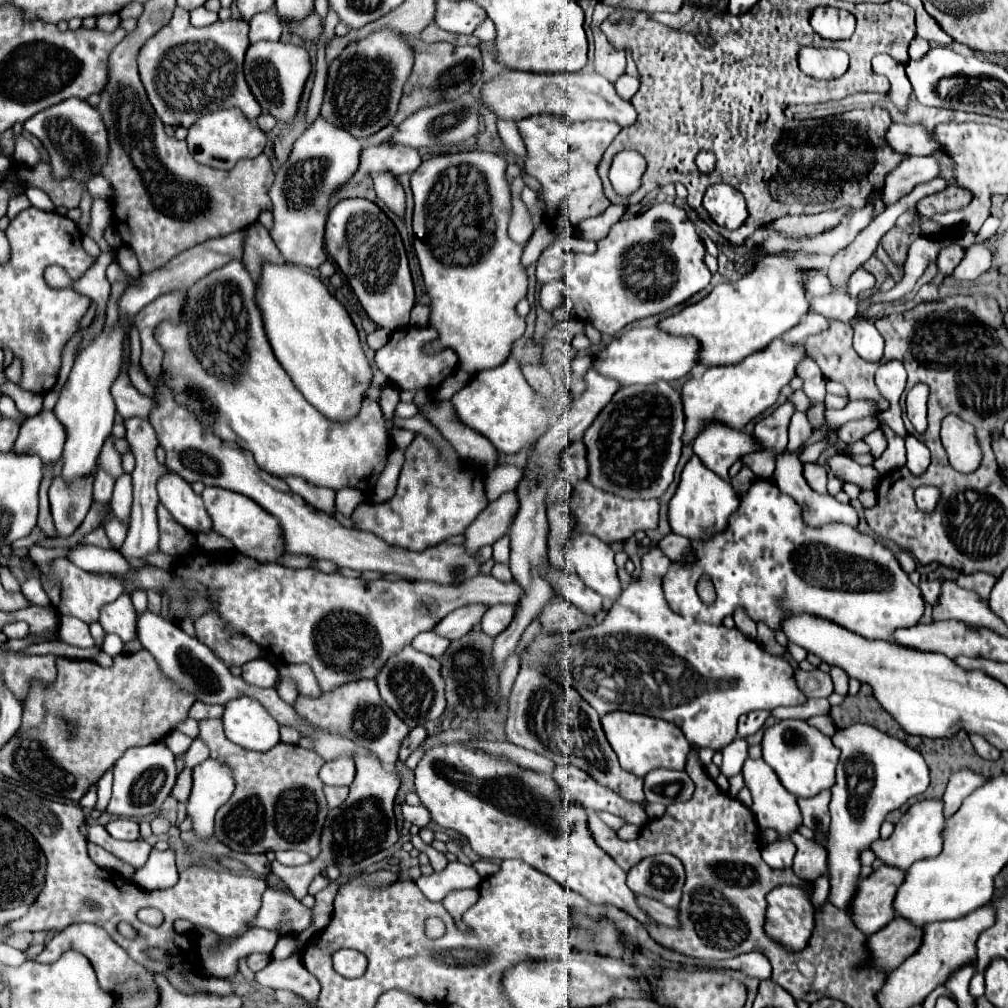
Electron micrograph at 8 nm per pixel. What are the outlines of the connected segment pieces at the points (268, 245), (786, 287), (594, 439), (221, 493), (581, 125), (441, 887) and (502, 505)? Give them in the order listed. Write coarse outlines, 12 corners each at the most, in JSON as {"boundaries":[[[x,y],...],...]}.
{"boundaries":[[[245,227],[243,263],[259,279],[265,261],[285,263],[269,231]],[[767,255],[657,327],[737,365],[809,311],[805,267]],[[621,387],[585,431],[589,481],[661,497],[681,457],[681,395]],[[221,487],[201,497],[213,531],[259,563],[285,555],[279,521]],[[517,121],[549,217],[603,213],[597,165],[621,127]],[[449,863],[421,875],[417,887],[431,901],[453,889],[475,889],[481,877],[471,865]],[[515,491],[465,529],[465,551],[477,553],[509,531],[517,513]]]}

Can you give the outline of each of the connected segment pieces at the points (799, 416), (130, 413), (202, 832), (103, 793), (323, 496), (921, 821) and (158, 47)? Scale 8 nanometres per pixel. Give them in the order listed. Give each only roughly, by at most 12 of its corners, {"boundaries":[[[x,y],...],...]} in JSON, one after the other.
{"boundaries":[[[795,411],[787,451],[795,453],[811,437],[805,413]],[[125,371],[111,385],[121,417],[149,417],[153,399],[137,393]],[[209,757],[193,769],[186,810],[205,841],[229,801],[233,777]],[[109,769],[97,783],[99,799],[95,809],[105,811],[111,799],[113,769]],[[299,477],[285,483],[311,507],[335,517],[333,489],[313,487]],[[941,801],[907,809],[889,839],[871,851],[907,871],[941,853]],[[175,7],[141,47],[165,125],[261,105],[243,77],[243,19],[193,27]]]}

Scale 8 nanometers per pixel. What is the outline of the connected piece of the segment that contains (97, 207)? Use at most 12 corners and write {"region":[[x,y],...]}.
{"region":[[93,199],[87,235],[101,252],[113,248],[103,237],[112,223],[113,210],[107,201]]}

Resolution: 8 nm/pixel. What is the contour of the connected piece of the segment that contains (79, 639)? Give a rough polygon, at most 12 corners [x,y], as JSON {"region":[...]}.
{"region":[[61,615],[59,639],[75,647],[101,647],[87,623]]}

